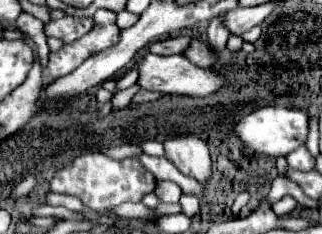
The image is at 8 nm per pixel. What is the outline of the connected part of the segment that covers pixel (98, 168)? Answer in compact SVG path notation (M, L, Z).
M101 153L79 155L71 165L57 171L51 181L51 191L75 195L83 201L85 207L99 211L99 213L105 213L109 207L125 203L125 201L137 203L141 201L145 193L151 193L153 189L155 189L155 177L147 169L143 169L143 165L137 159L115 161Z

